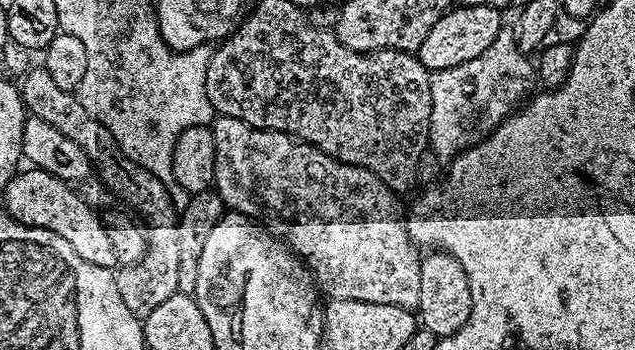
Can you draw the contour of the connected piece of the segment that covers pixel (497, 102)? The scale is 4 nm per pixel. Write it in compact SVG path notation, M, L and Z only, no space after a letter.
M507 26L499 30L497 36L485 51L473 60L466 61L454 68L432 71L430 80L430 126L429 143L430 153L439 158L450 160L457 157L462 150L482 142L501 123L514 113L532 93L534 84L535 66L532 59L523 54L515 41L514 31Z

